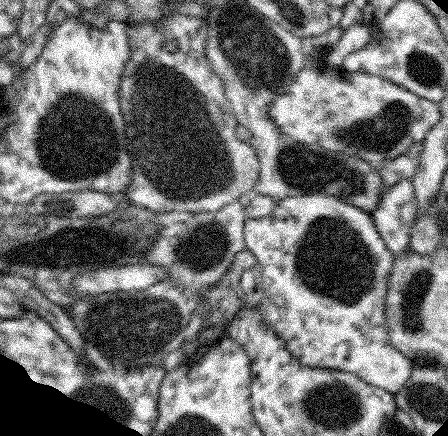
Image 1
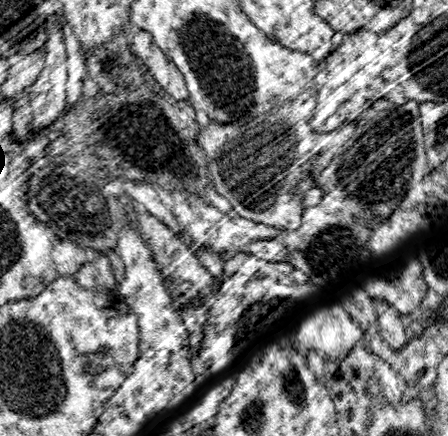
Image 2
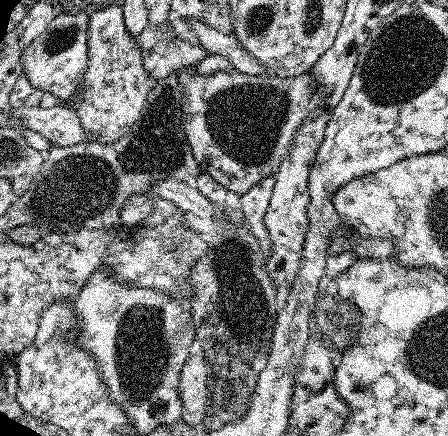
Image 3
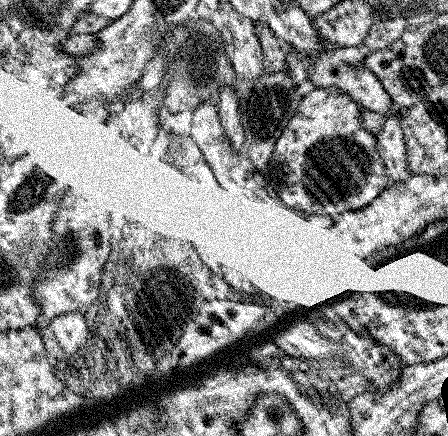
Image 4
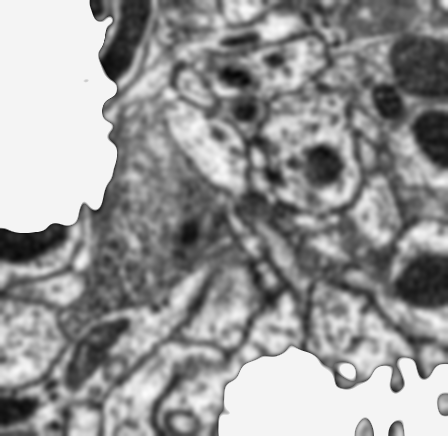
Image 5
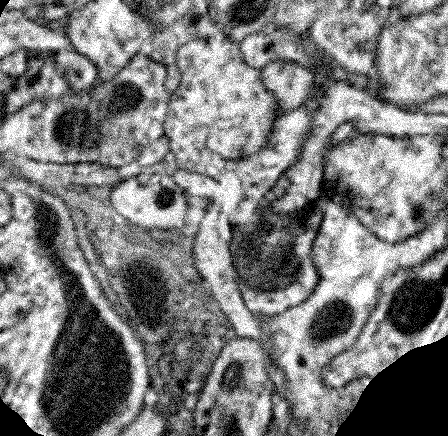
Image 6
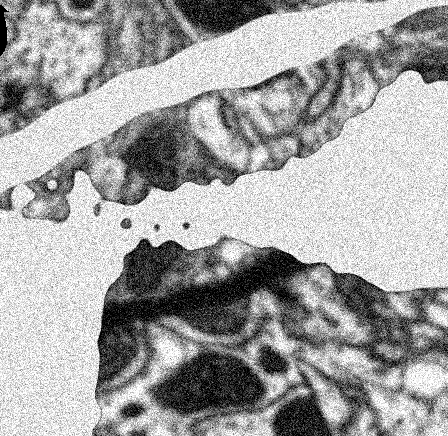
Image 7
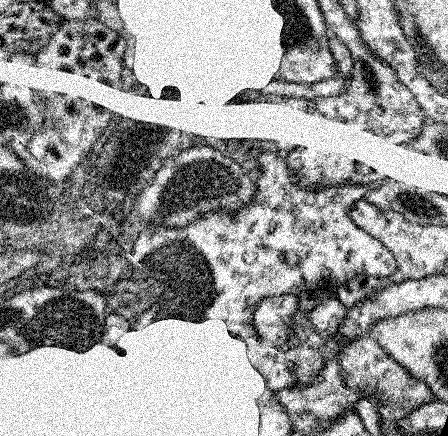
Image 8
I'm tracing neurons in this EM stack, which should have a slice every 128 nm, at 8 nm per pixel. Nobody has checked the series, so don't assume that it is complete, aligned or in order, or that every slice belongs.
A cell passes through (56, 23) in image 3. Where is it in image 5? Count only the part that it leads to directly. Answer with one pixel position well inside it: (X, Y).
(239, 3)

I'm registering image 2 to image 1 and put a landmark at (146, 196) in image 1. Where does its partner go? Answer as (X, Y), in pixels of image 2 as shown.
(198, 135)

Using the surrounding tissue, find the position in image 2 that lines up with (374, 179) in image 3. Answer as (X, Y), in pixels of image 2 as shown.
(121, 362)

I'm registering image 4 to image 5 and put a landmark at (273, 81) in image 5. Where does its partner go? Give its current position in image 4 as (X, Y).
(300, 63)

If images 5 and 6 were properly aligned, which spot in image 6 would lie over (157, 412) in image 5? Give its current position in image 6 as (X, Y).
(312, 379)

